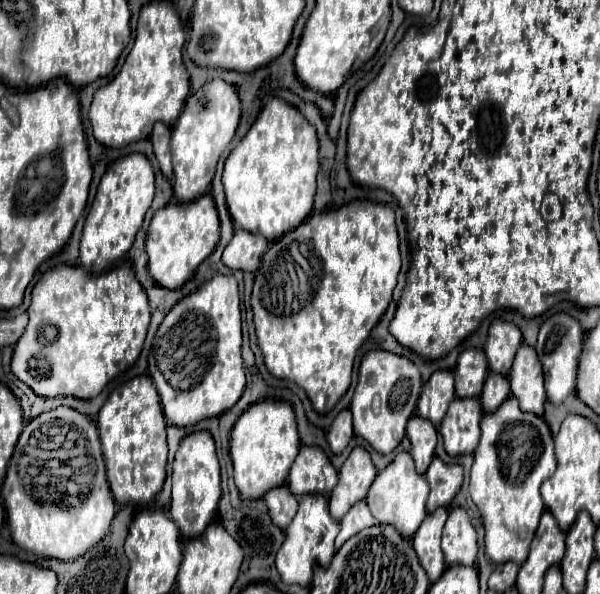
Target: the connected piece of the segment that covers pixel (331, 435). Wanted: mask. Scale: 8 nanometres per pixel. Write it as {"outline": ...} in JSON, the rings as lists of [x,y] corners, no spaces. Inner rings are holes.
{"outline":[[[344,409],[344,411],[334,419],[334,423],[332,423],[332,427],[330,427],[328,435],[326,435],[332,453],[340,455],[340,453],[346,449],[346,445],[350,443],[352,435],[354,435],[354,433],[352,433],[352,413],[350,413],[348,409]]]}

